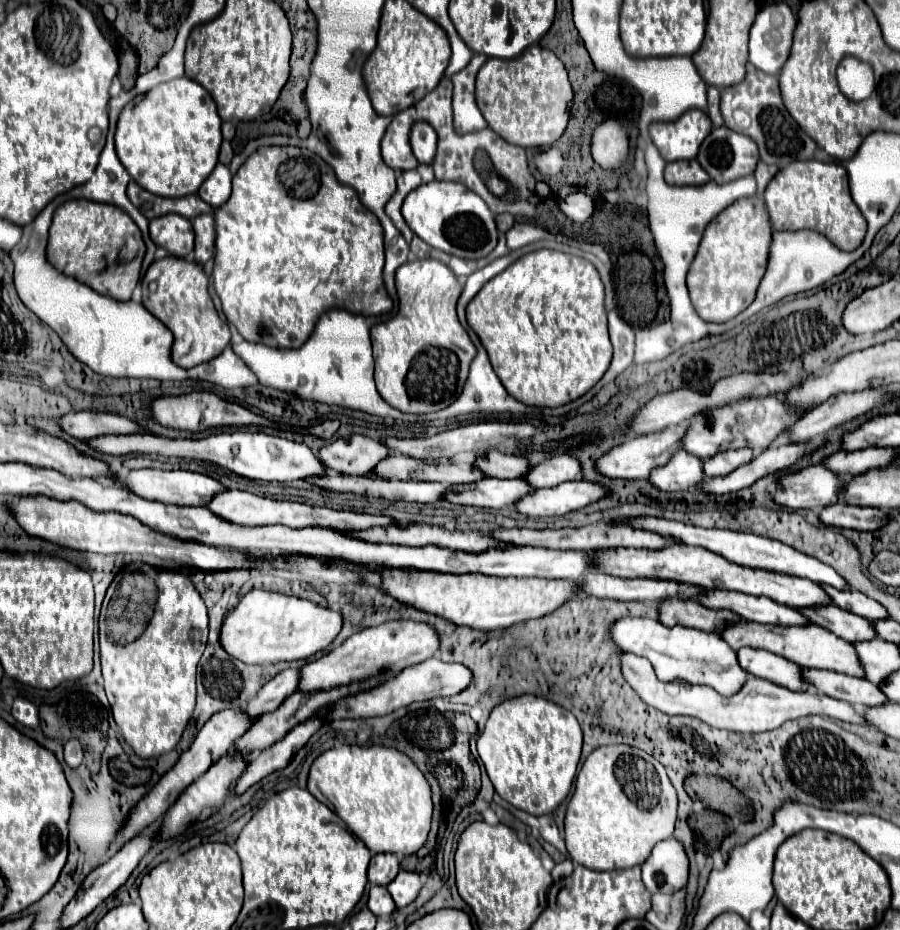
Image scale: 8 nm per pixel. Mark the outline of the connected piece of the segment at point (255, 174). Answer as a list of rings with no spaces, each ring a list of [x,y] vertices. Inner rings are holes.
[[[259,147],[235,173],[233,177],[233,193],[225,205],[221,205],[215,211],[215,229],[217,229],[217,241],[215,241],[215,269],[213,269],[213,281],[215,291],[221,299],[223,313],[229,323],[237,327],[237,331],[251,343],[263,343],[269,347],[279,349],[297,349],[301,347],[309,335],[315,329],[317,319],[321,313],[331,309],[333,305],[337,309],[345,309],[359,315],[381,315],[389,313],[393,309],[393,301],[387,295],[385,283],[383,283],[383,265],[385,265],[385,247],[383,247],[383,227],[379,219],[359,201],[357,191],[337,181],[333,169],[315,153],[301,147]]]

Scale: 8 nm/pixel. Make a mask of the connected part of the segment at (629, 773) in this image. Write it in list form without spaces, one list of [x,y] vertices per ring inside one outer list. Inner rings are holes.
[[[607,745],[607,747],[599,747],[595,749],[583,763],[583,769],[579,771],[577,775],[577,781],[575,781],[575,793],[567,805],[567,815],[565,815],[565,843],[567,843],[567,853],[571,857],[573,863],[577,865],[583,865],[583,867],[589,867],[593,871],[613,871],[613,869],[627,869],[627,867],[633,867],[633,865],[641,865],[651,849],[661,841],[661,839],[669,839],[673,835],[673,829],[675,829],[675,819],[677,819],[677,791],[675,787],[671,785],[667,773],[665,773],[665,767],[655,761],[649,753],[637,749],[637,747],[629,747],[629,745]]]

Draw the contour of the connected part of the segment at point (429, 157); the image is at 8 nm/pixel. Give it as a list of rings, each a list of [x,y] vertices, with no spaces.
[[[415,123],[411,131],[411,147],[419,163],[431,165],[437,153],[437,133],[427,123]]]

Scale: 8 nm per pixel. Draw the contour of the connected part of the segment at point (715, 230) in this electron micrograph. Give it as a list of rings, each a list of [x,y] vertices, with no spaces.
[[[761,197],[735,201],[707,225],[705,237],[687,275],[689,295],[701,319],[725,323],[735,319],[753,303],[767,269],[771,235],[773,227]]]

